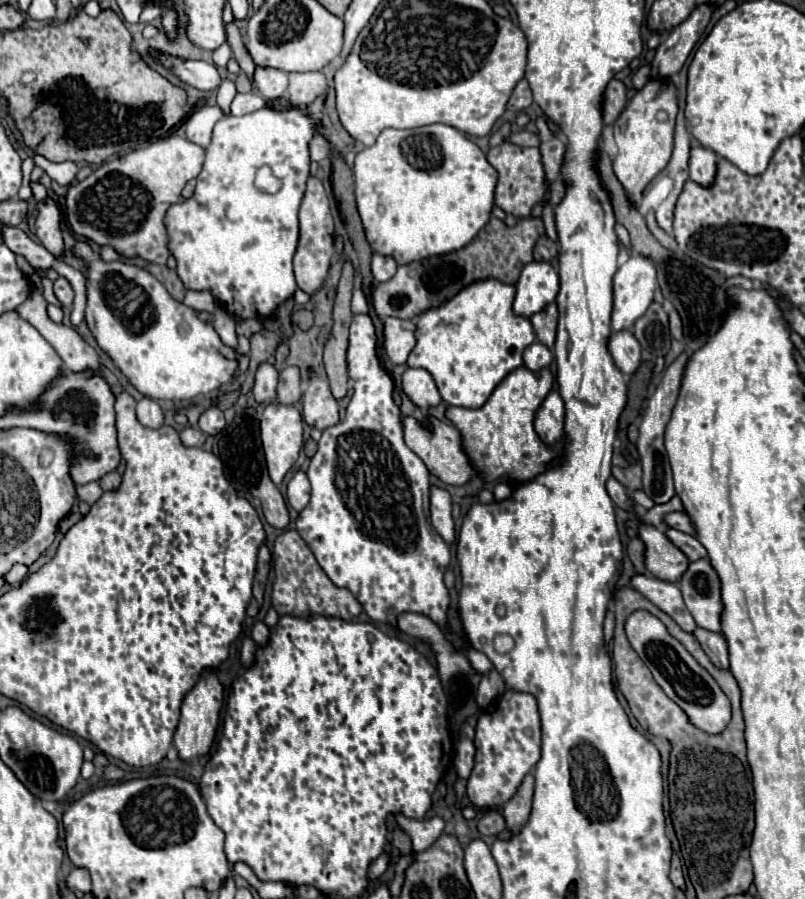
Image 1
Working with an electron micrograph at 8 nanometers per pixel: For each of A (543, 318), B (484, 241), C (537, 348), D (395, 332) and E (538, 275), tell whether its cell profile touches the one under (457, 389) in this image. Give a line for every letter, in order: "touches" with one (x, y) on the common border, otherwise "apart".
A: touches (533, 328)
B: touches (461, 291)
C: touches (525, 349)
D: touches (415, 340)
E: touches (512, 306)

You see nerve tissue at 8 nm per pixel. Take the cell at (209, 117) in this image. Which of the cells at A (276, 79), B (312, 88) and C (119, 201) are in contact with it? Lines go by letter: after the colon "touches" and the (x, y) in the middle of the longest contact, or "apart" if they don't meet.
A: apart
B: apart
C: touches (194, 142)

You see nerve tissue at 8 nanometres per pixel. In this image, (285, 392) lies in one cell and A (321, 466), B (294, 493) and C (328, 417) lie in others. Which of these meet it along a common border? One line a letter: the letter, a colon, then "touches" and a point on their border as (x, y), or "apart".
A: apart
B: apart
C: touches (302, 392)

